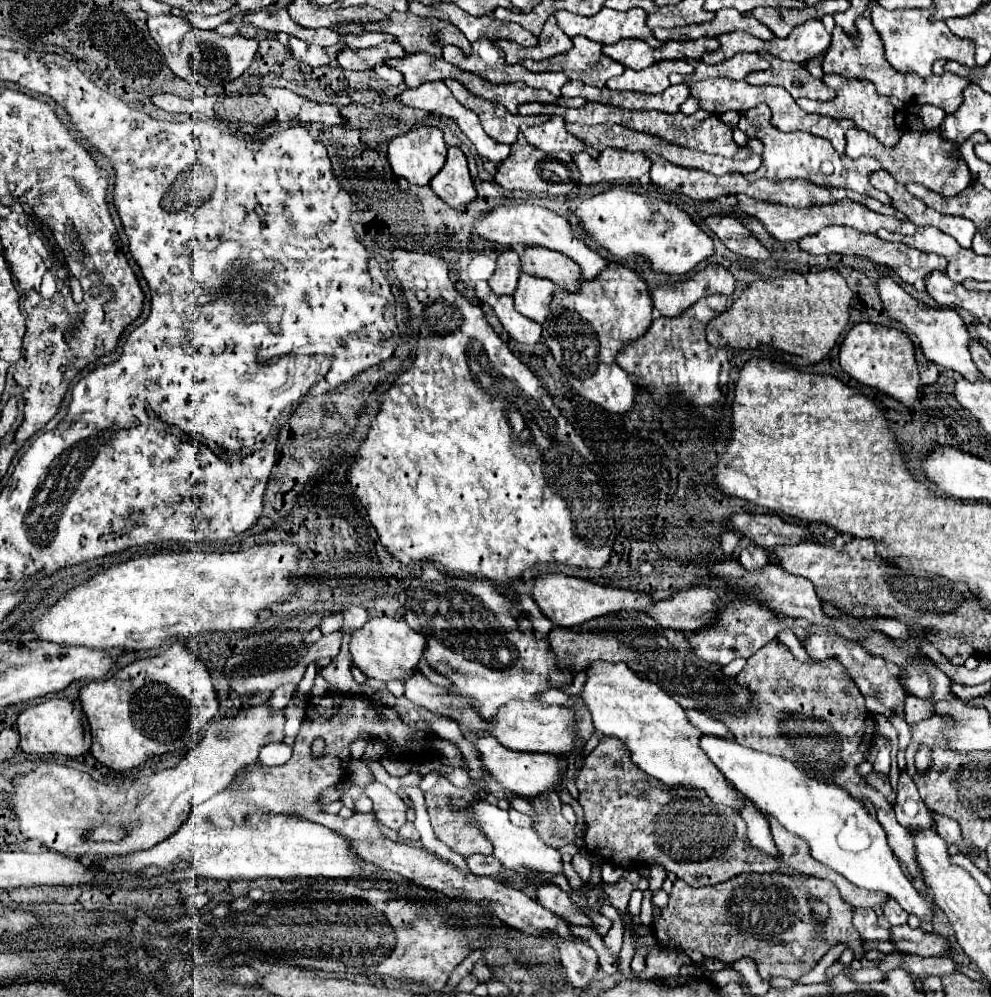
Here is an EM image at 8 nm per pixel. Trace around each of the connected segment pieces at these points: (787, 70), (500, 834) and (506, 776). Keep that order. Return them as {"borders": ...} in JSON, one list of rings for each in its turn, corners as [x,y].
{"borders":[[[[769,57],[769,63],[771,63],[771,71],[759,73],[759,79],[755,79],[755,73],[751,73],[747,81],[753,85],[779,85],[787,89],[793,99],[807,97],[807,99],[817,99],[817,101],[829,101],[837,95],[835,89],[827,87],[821,79],[813,77],[799,63],[787,63],[775,57]]],[[[449,797],[447,801],[447,807],[449,809],[455,809],[455,811],[465,811],[469,813],[471,821],[479,827],[479,831],[493,843],[493,855],[511,871],[519,873],[519,875],[527,875],[525,873],[525,867],[531,867],[531,869],[539,869],[539,871],[545,871],[545,873],[561,873],[561,855],[557,849],[545,845],[537,833],[529,827],[529,829],[519,829],[515,827],[511,821],[509,821],[509,815],[505,809],[497,807],[497,805],[491,805],[491,803],[485,803],[481,799],[473,799],[473,801],[459,801],[455,797]]],[[[483,735],[475,741],[475,749],[479,751],[479,759],[483,763],[483,771],[487,771],[503,789],[519,795],[533,795],[543,789],[549,789],[559,779],[559,757],[549,753],[515,753],[511,749],[503,749],[493,737]]]]}

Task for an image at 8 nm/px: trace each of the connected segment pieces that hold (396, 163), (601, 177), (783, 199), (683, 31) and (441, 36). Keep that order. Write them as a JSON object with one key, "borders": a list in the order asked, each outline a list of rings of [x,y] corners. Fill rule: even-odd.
{"borders":[[[[427,125],[391,139],[387,147],[387,161],[391,165],[393,175],[407,179],[411,185],[427,185],[443,167],[445,155],[447,155],[447,147],[443,141],[443,131]]],[[[605,149],[599,153],[599,157],[591,157],[589,153],[573,155],[575,165],[581,171],[581,183],[601,183],[601,181],[619,181],[619,179],[639,179],[641,175],[649,173],[651,161],[643,153],[627,153],[621,149]]],[[[759,179],[759,199],[783,203],[791,207],[807,207],[821,203],[835,203],[839,199],[849,199],[849,189],[821,187],[811,181],[771,181]]],[[[721,9],[715,13],[715,19],[711,23],[699,23],[699,25],[685,25],[679,29],[655,29],[655,39],[667,43],[667,41],[689,41],[699,37],[717,37],[731,31],[747,31],[759,39],[773,39],[775,35],[767,29],[767,25],[759,23],[751,15],[743,15],[735,9]]],[[[393,11],[385,21],[381,21],[381,31],[397,37],[407,53],[425,51],[441,57],[443,45],[455,45],[463,49],[463,53],[471,53],[471,43],[455,25],[431,17],[417,17],[409,11]]]]}

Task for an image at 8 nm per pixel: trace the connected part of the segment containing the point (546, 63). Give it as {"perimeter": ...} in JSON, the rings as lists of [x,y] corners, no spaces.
{"perimeter":[[[573,37],[573,49],[543,61],[521,61],[529,71],[541,73],[541,71],[561,71],[569,79],[583,81],[585,85],[593,87],[605,87],[605,83],[611,77],[617,77],[625,71],[625,67],[611,57],[607,57],[603,51],[603,43],[591,41],[587,37]]]}

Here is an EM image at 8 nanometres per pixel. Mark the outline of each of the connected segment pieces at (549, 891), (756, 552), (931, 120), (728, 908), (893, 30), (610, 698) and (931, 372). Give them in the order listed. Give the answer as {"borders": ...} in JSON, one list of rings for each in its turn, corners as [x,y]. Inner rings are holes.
{"borders":[[[[535,883],[535,891],[537,891],[537,903],[543,905],[545,909],[553,911],[555,915],[567,919],[573,925],[591,927],[589,919],[585,919],[585,915],[579,915],[581,911],[571,903],[567,893],[561,891],[557,885],[553,885],[553,883]]],[[[749,545],[749,547],[745,547],[745,549],[741,551],[739,561],[741,561],[741,565],[743,565],[745,569],[753,571],[753,569],[757,569],[757,567],[767,565],[767,563],[769,563],[769,557],[767,557],[767,553],[765,553],[763,547],[759,547],[759,545]]],[[[915,105],[909,109],[909,115],[911,113],[921,117],[925,129],[937,129],[939,121],[943,121],[943,111],[939,107],[933,107],[933,105]]],[[[743,873],[701,889],[677,879],[669,893],[667,907],[661,909],[659,921],[655,921],[651,929],[657,943],[667,949],[697,949],[705,957],[723,963],[735,963],[737,959],[749,957],[757,963],[757,973],[763,981],[773,977],[797,981],[837,943],[847,943],[855,949],[857,959],[863,957],[859,949],[861,937],[851,925],[851,917],[853,907],[847,905],[835,885],[825,879],[783,873]],[[811,899],[829,907],[829,917],[823,925],[815,925],[811,919]]],[[[875,3],[871,9],[871,17],[873,17],[873,27],[877,29],[883,45],[885,45],[885,59],[899,73],[917,73],[919,77],[929,77],[931,65],[937,59],[951,59],[951,61],[963,63],[967,67],[975,67],[971,41],[955,37],[949,31],[949,27],[945,25],[945,21],[929,21],[927,11],[923,11],[923,9],[887,11]]],[[[593,661],[585,669],[585,675],[587,679],[579,697],[591,711],[595,731],[621,739],[639,769],[669,787],[691,785],[693,789],[703,789],[715,803],[741,807],[741,795],[699,747],[699,729],[689,725],[683,707],[661,687],[649,679],[639,679],[625,663]]],[[[930,363],[920,371],[920,383],[922,386],[933,384],[939,376],[939,368],[937,365]]]]}

